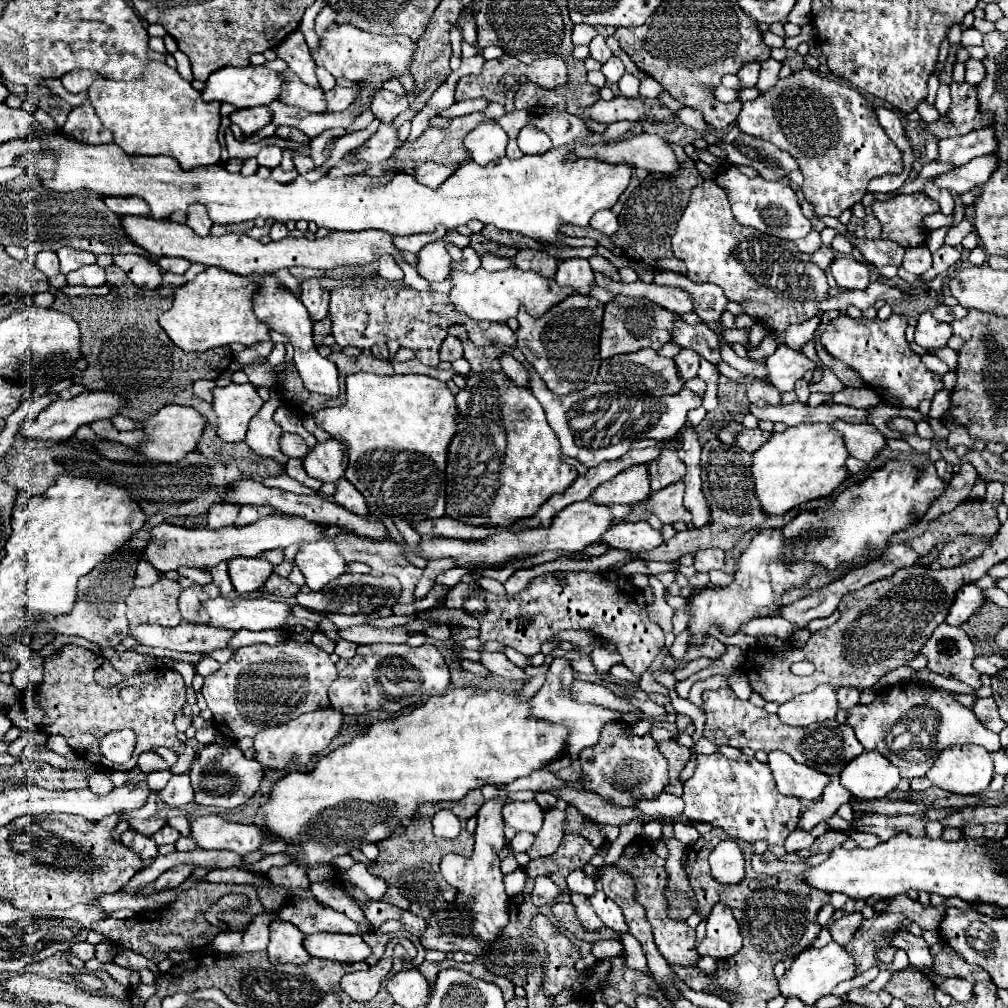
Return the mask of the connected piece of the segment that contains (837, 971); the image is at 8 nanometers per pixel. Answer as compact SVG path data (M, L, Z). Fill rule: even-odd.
M829 942L821 950L815 950L815 948L803 950L793 960L793 964L789 966L789 970L779 978L779 992L785 998L799 998L803 1004L813 1006L819 998L831 994L831 990L839 982L853 978L853 974L855 974L855 960L853 960L853 956L847 954L843 946L839 946L835 942Z

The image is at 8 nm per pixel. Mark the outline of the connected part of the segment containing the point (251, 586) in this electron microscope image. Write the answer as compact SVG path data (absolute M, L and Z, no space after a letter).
M239 558L229 562L229 576L239 594L255 592L263 588L273 572L273 564L259 558Z

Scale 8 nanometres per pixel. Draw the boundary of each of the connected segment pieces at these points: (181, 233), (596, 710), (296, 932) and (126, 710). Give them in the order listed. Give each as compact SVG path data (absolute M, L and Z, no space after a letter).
M125 216L123 230L135 244L145 248L155 256L179 256L189 262L201 262L205 266L217 266L233 274L249 276L249 274L269 274L279 268L305 266L305 268L321 268L335 270L341 266L367 266L381 256L389 254L397 264L403 262L403 256L393 244L393 236L387 232L371 230L371 232L329 232L325 238L283 238L279 242L259 242L249 238L247 234L223 234L223 236L199 236L187 224L175 224L171 220L155 220L151 216Z
M555 658L553 664L549 666L549 672L545 676L545 684L539 688L539 692L529 700L531 704L531 718L535 720L547 720L553 724L561 724L569 730L567 736L567 750L569 750L569 758L571 758L571 768L579 774L581 772L581 764L579 764L579 752L587 746L595 746L599 740L599 732L603 728L603 724L609 722L617 722L621 720L619 712L613 712L609 708L603 706L595 706L595 704L579 704L571 698L569 694L569 686L573 682L573 670L571 664L565 658Z
M275 920L269 926L271 930L271 942L267 946L269 962L281 962L281 964L307 964L309 954L303 948L303 938L305 934L291 922L285 920Z
M67 644L61 648L59 656L53 654L45 660L43 668L45 668L45 676L43 676L43 682L39 684L39 688L25 700L25 710L31 718L31 722L41 730L45 732L47 736L53 736L53 734L61 734L67 744L71 746L71 750L77 754L77 756L89 756L85 760L91 760L94 764L103 764L103 756L101 756L98 748L99 740L107 734L107 732L113 732L113 730L121 730L121 728L129 728L135 732L137 736L137 744L135 750L133 750L133 758L129 760L131 762L131 768L137 766L137 756L141 752L147 752L155 746L169 746L169 748L175 748L179 752L179 760L177 764L171 768L173 774L179 774L179 772L187 772L187 768L191 766L193 758L195 758L195 750L187 744L182 744L177 739L177 730L174 725L174 718L179 708L183 708L186 703L186 686L181 674L175 672L175 670L151 670L151 672L135 672L133 676L127 676L125 680L125 686L137 686L141 690L141 696L133 702L133 704L123 704L121 696L119 696L119 690L121 686L113 686L113 688L101 688L95 680L93 680L93 674L97 670L99 662L95 658L93 652L85 650L85 648L79 648L79 646L73 646L73 644Z

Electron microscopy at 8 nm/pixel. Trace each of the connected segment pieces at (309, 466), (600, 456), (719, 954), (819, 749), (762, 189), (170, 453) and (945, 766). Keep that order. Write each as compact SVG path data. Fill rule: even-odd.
M331 438L327 442L317 444L303 458L303 466L305 466L305 470L311 478L335 484L339 478L343 478L343 474L347 470L347 464L349 464L345 452L347 452L345 444Z
M529 370L529 378L531 392L541 402L547 414L547 422L557 434L561 452L569 458L579 460L587 468L623 456L635 440L651 438L659 442L667 436L675 436L685 426L687 412L691 408L699 408L703 402L703 398L689 388L681 388L671 396L649 396L633 394L631 390L601 382L591 384L591 388L585 388L583 392L573 392L571 396L555 396L553 392L547 392L543 380L539 380L539 374L535 370Z
M717 904L707 920L707 938L697 948L701 956L713 956L713 958L729 958L735 956L741 948L741 934L739 924L735 924L735 918L731 916L729 908L723 908L723 904Z
M721 688L717 692L703 692L705 712L705 728L703 736L717 746L733 746L733 748L751 748L773 752L781 750L789 754L795 762L807 764L827 776L837 776L853 758L863 752L863 746L847 728L847 724L837 724L837 720L825 720L811 726L787 726L779 720L779 716L765 712L763 708L753 706L749 700L739 700L731 688Z
M729 166L719 172L717 184L727 190L733 216L743 226L753 226L763 234L771 234L783 240L797 240L811 232L811 222L801 214L799 200L789 184L785 182L767 182L761 176L747 178L735 166Z
M169 404L169 406L163 406L155 416L145 420L145 428L141 428L141 430L147 432L151 442L141 444L137 450L139 450L139 454L143 454L159 464L173 464L173 462L183 460L189 452L197 450L203 428L205 428L205 418L195 408Z
M965 744L941 752L925 776L945 792L981 794L991 784L993 762L985 748Z

